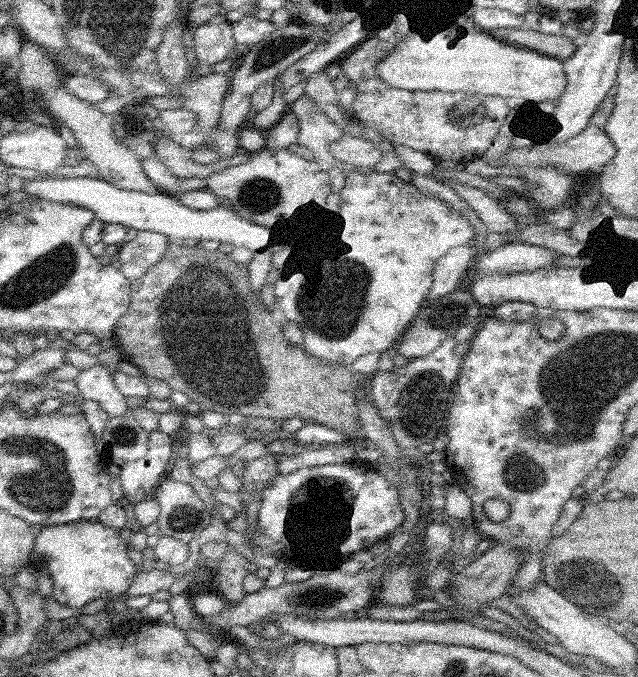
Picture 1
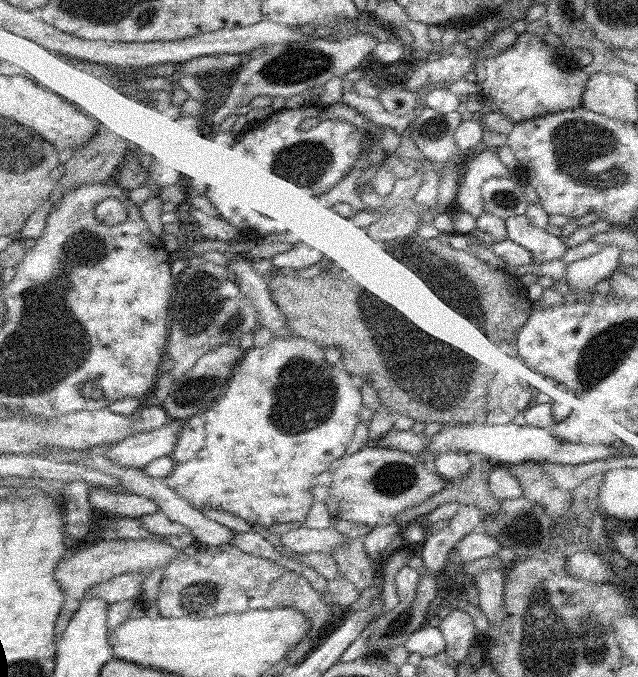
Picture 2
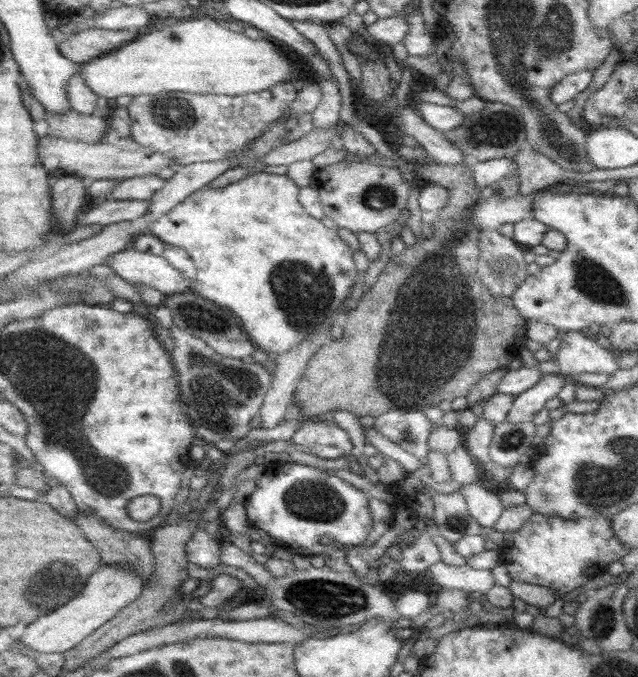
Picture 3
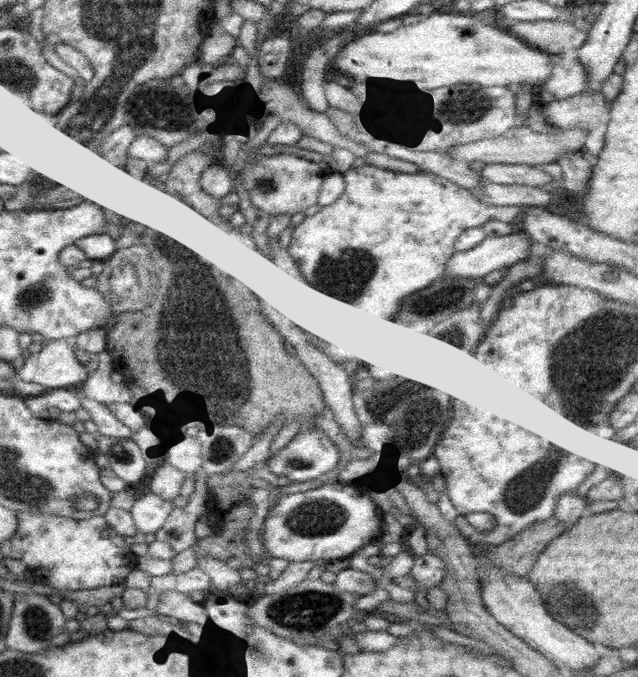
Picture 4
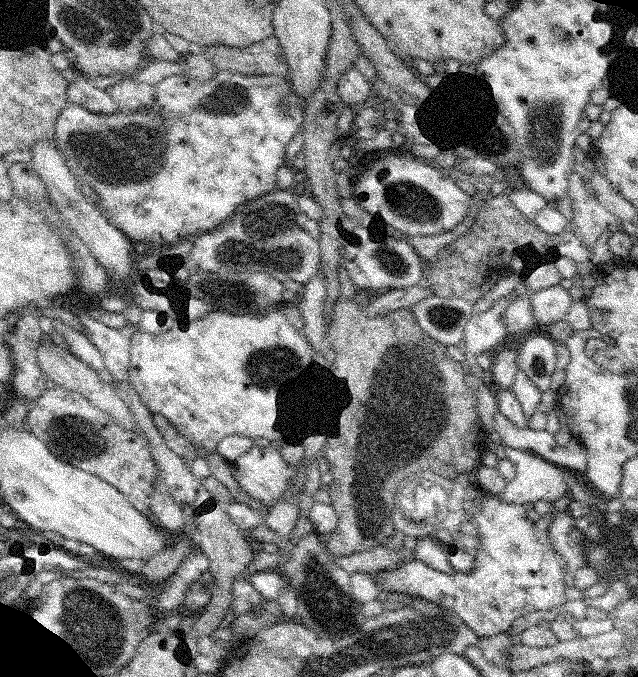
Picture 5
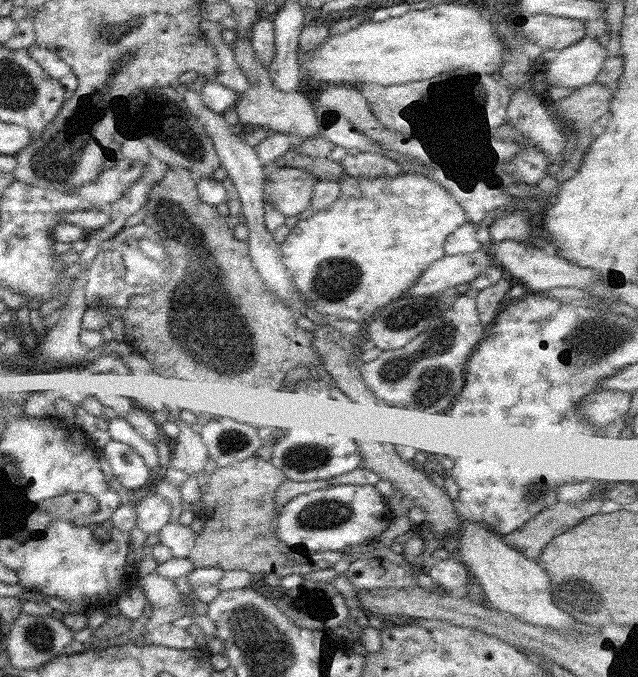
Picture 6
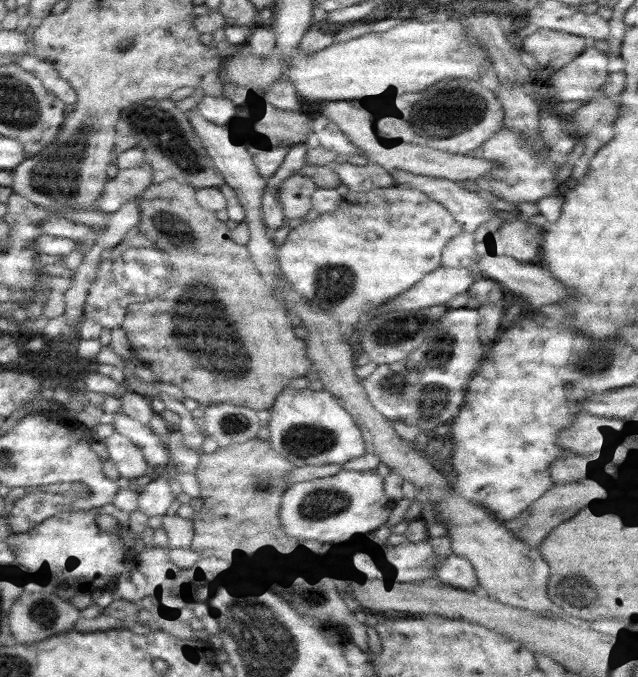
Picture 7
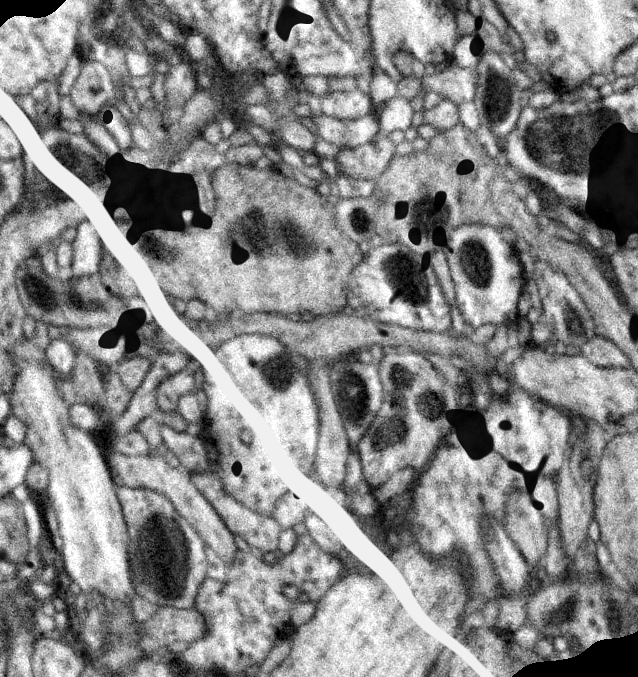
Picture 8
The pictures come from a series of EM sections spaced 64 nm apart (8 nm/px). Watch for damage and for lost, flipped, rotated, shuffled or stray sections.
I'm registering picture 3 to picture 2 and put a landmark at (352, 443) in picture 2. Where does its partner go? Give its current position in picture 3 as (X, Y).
(344, 241)

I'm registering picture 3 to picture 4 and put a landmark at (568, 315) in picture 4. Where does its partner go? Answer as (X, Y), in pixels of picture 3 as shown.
(79, 334)

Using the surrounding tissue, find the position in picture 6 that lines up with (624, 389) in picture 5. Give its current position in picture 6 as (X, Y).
(43, 490)

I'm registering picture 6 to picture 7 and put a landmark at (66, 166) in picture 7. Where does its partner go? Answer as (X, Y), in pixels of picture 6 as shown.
(67, 153)

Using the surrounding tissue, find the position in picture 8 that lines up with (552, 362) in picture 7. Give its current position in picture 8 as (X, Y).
(449, 531)

